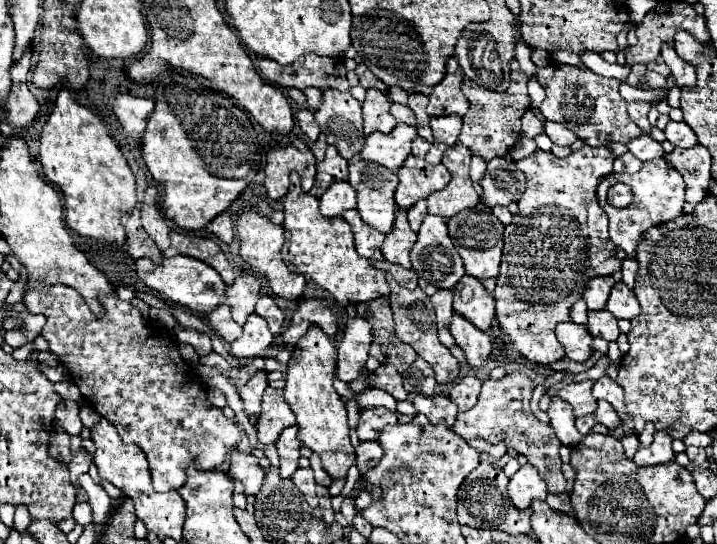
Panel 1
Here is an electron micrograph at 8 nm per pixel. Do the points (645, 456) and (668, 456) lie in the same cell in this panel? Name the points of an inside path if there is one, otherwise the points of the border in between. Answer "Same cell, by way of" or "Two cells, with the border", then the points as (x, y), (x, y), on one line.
Same cell, by way of (647, 459)

